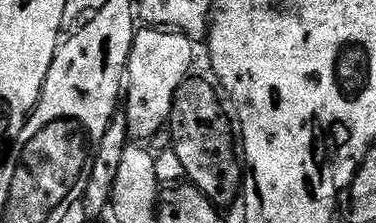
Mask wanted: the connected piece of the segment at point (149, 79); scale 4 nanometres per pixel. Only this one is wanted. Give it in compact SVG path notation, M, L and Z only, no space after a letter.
M157 29L158 31L139 30L134 36L134 48L130 54L130 65L128 68L128 94L124 99L125 122L129 128L138 133L137 138L149 141L162 126L170 119L170 114L175 114L176 100L179 98L180 90L187 86L190 74L198 63L197 38L182 34L177 29Z

